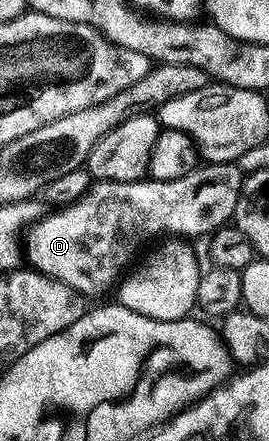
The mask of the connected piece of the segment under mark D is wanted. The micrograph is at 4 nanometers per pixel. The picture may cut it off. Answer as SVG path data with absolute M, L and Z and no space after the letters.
M203 163L189 175L172 181L144 179L121 183L96 180L79 200L72 201L45 219L43 217L32 226L33 235L28 234L25 239L26 260L31 260L28 261L30 268L43 273L46 277L52 277L73 287L88 299L94 298L94 293L103 293L111 284L112 288L120 280L124 270L136 260L135 252L150 237L171 228L175 232L172 234L175 235L206 238L216 229L222 229L234 218L235 208L243 192L244 178L245 174L238 164Z

